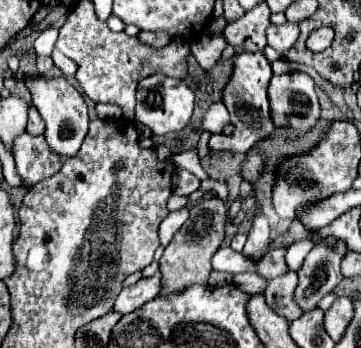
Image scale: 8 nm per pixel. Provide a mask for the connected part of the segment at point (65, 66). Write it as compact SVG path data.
M54 47L51 55L54 64L61 70L65 77L74 77L77 66L68 57L64 56L61 51Z

